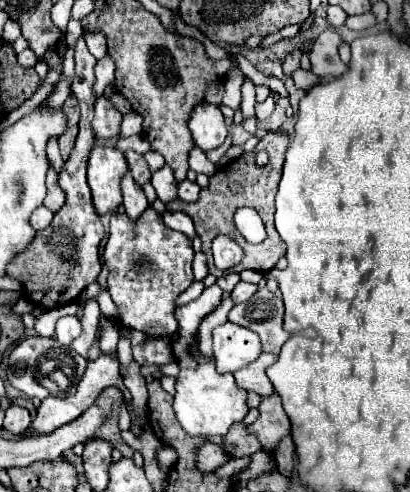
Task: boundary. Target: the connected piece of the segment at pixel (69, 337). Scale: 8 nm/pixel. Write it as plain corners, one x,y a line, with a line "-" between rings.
63,316
63,318
59,318
57,328
55,328
55,338
61,344
69,346
79,334
81,334
81,322
77,320
77,316

